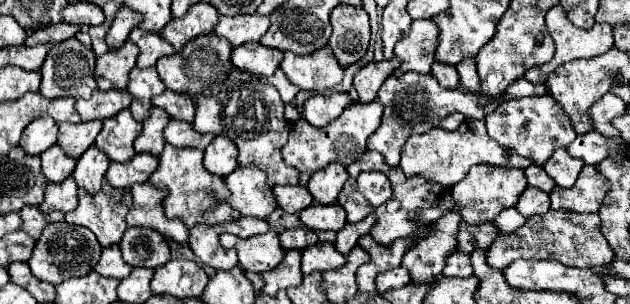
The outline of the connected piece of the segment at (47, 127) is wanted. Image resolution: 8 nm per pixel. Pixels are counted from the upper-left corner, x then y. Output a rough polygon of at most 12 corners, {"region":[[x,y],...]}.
{"region":[[41,117],[25,127],[21,147],[41,155],[57,143],[57,123]]}

